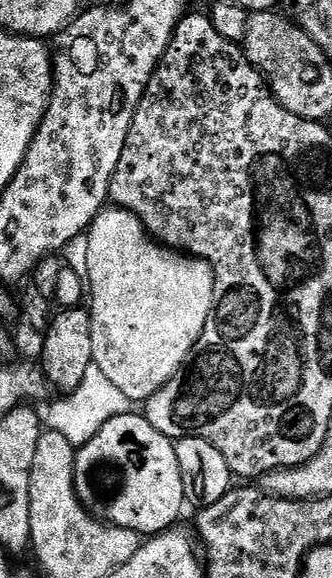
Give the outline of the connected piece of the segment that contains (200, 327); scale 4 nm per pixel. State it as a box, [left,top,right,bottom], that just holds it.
[84,208,214,404]

